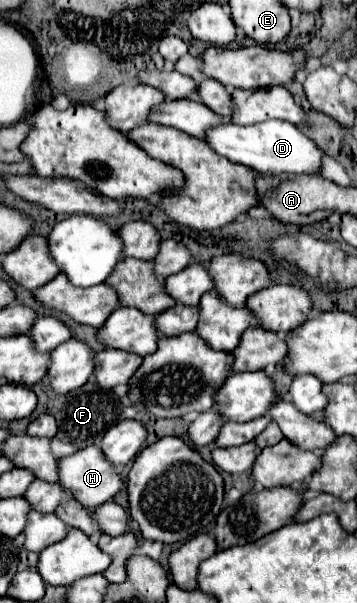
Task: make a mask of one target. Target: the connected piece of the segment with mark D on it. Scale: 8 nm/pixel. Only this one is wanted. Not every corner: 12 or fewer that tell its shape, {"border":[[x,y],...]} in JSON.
{"border":[[218,124],[204,142],[258,172],[316,174],[322,150],[294,124]]}

